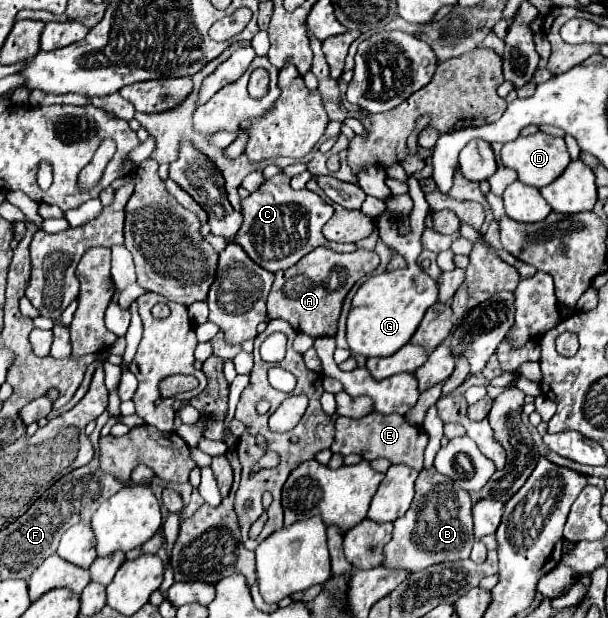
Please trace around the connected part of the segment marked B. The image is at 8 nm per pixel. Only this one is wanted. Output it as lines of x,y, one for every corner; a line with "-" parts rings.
434,467
422,469
416,479
416,495
412,501
412,507
406,511
404,517
394,521
394,535
392,541
386,545
386,559
382,565
396,567
396,569
408,569
408,571
420,571
430,565
442,563
442,561
460,561
470,557
470,549
474,545
474,533
472,533
472,501
468,491
460,489
450,477
440,475

